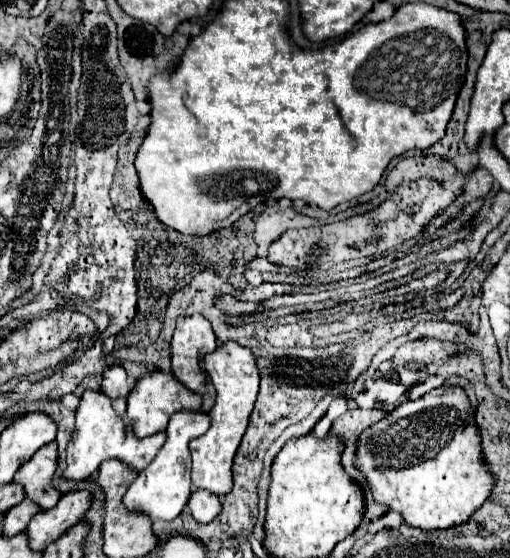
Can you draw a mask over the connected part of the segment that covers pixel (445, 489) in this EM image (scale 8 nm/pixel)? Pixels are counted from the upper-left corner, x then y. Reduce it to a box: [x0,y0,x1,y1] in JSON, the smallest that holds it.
[356,386,494,530]

